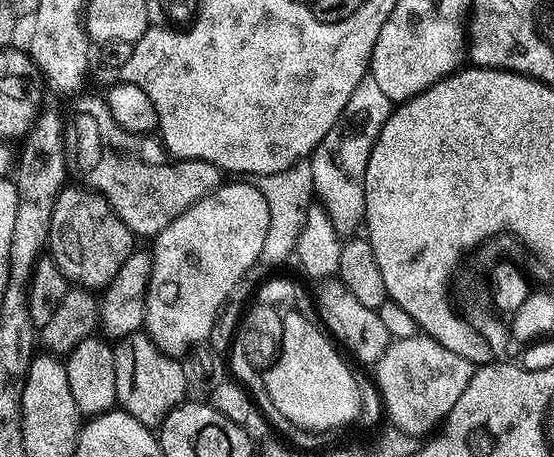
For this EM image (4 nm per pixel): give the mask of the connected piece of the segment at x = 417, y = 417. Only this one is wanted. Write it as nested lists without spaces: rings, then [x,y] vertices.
[[[422,333],[414,334],[411,338],[396,338],[388,343],[379,361],[374,363],[373,381],[379,387],[379,397],[383,399],[383,408],[386,417],[391,417],[390,424],[396,431],[412,436],[427,436],[432,433],[447,417],[448,412],[461,400],[461,392],[475,375],[476,363],[470,357],[453,352],[445,348],[437,340],[428,338]]]

